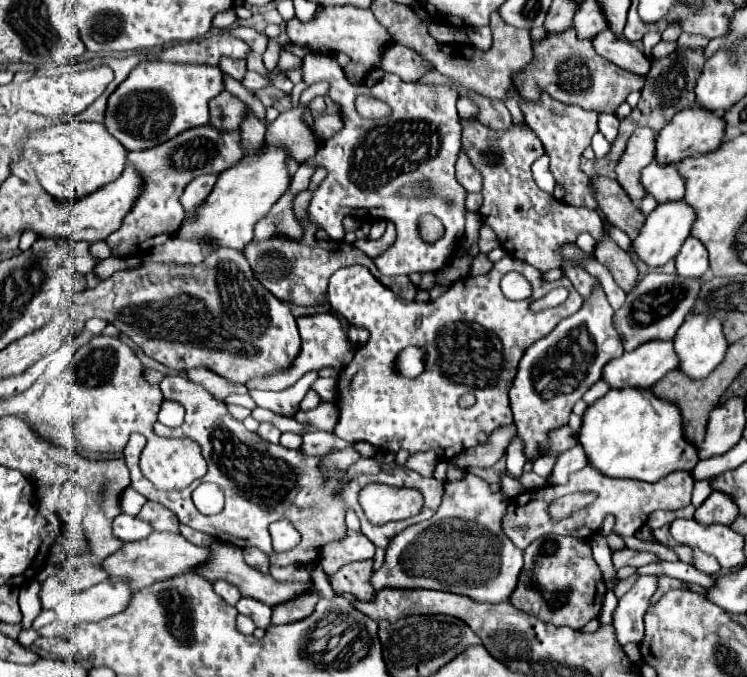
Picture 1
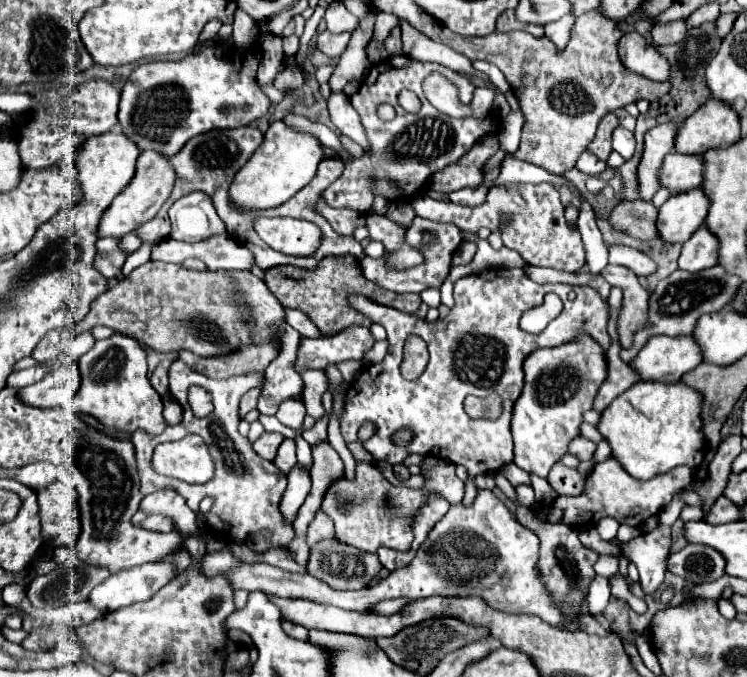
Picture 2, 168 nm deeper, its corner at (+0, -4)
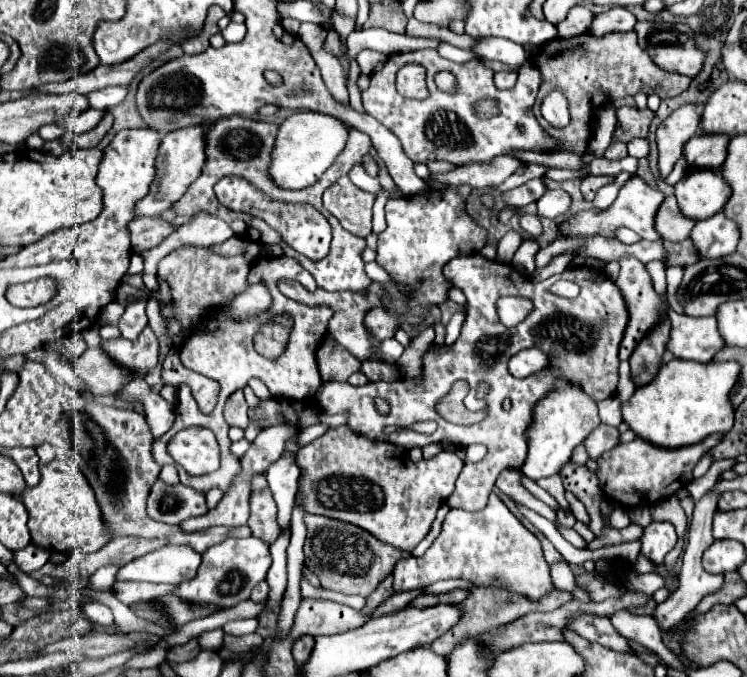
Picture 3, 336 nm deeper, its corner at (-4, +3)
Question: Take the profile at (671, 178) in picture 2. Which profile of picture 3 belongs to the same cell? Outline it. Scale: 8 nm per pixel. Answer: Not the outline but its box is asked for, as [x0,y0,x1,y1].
[684,134,730,170]

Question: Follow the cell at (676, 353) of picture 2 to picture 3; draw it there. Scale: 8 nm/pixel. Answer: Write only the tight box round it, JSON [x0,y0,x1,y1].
[668,310,726,362]

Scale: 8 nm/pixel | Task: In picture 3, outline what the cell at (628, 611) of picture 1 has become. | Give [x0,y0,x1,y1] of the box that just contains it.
[642,522,676,564]

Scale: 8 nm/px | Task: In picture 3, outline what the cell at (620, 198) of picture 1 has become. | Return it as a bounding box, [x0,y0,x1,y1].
[656,196,696,242]

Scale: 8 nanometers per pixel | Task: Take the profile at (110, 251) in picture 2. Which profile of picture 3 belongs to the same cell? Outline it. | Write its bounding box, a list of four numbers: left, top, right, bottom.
[130,216,176,250]

